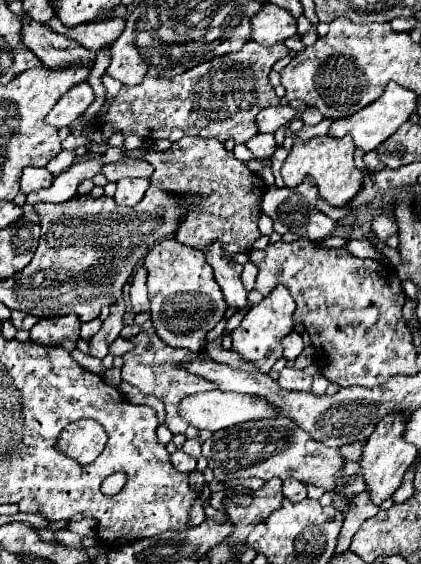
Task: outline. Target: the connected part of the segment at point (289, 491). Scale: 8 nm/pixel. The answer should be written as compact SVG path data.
M285 479L283 481L283 493L289 501L297 503L297 501L303 501L307 497L307 487L297 479Z

